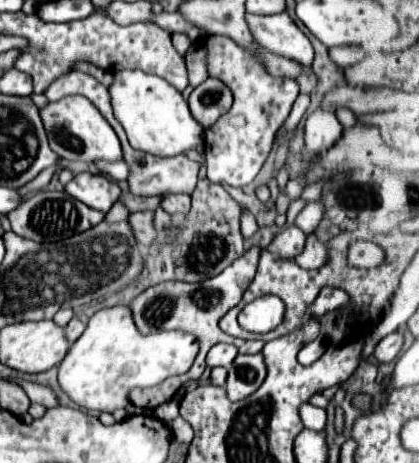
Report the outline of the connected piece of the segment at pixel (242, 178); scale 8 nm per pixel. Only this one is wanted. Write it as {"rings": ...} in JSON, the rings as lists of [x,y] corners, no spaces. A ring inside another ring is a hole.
{"rings":[[[209,35],[209,75],[221,79],[233,91],[233,107],[229,109],[229,121],[217,121],[205,131],[205,157],[207,179],[221,185],[245,187],[261,171],[265,159],[271,153],[277,129],[287,119],[293,101],[299,95],[297,81],[277,81],[245,53],[239,45],[233,45],[227,37]]]}

